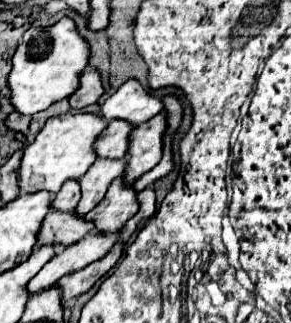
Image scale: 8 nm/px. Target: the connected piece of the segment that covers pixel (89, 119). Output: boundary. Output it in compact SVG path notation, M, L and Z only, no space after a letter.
M68 111L56 117L50 117L36 141L24 149L22 165L18 171L20 189L26 193L34 193L40 189L58 193L62 183L68 179L80 179L88 167L96 161L96 151L92 151L92 143L96 143L96 135L108 127L108 119L100 119L100 113L84 113L84 111Z

